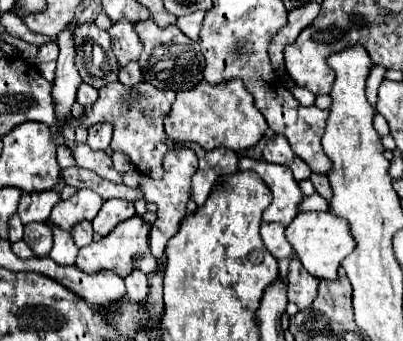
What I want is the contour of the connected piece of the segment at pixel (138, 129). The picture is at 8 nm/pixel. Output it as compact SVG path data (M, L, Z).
M115 81L115 83L109 83L107 87L99 89L99 99L91 107L85 107L83 123L67 123L67 125L69 127L79 127L79 125L89 127L99 121L113 123L111 149L125 153L131 159L131 163L137 167L137 171L141 171L143 175L149 175L151 179L161 179L161 175L163 175L161 161L163 161L163 155L171 149L169 139L165 139L163 119L169 113L173 101L175 101L175 93L171 89L163 91L145 81L145 83L137 85L137 95L135 95L135 89L129 89L129 87L121 85L119 81Z

